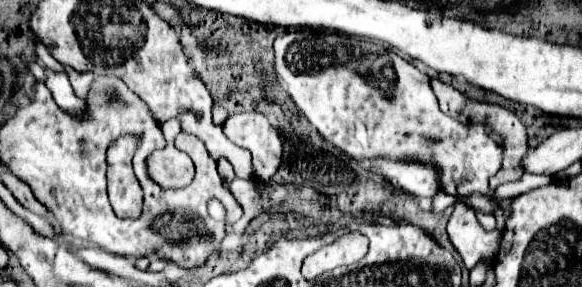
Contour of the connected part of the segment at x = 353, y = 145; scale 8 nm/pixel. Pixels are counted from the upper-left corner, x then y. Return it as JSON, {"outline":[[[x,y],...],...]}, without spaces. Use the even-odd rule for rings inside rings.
{"outline":[[[296,31],[274,41],[278,77],[298,109],[326,141],[352,157],[392,157],[436,165],[440,169],[440,189],[456,197],[454,213],[448,221],[448,237],[466,269],[476,267],[484,259],[494,259],[500,249],[500,233],[484,231],[476,213],[468,209],[462,199],[474,191],[488,193],[488,179],[502,165],[502,149],[496,141],[482,125],[460,125],[460,121],[444,115],[432,93],[430,77],[398,55],[396,65],[392,65],[392,51],[336,35],[336,41],[332,41],[336,43],[336,51],[342,51],[342,57],[348,57],[352,65],[364,73],[360,75],[350,67],[350,61],[336,57],[334,47],[322,37],[324,35],[318,33],[318,39],[314,39],[314,31]],[[364,77],[368,77],[372,85],[368,85]]]}

